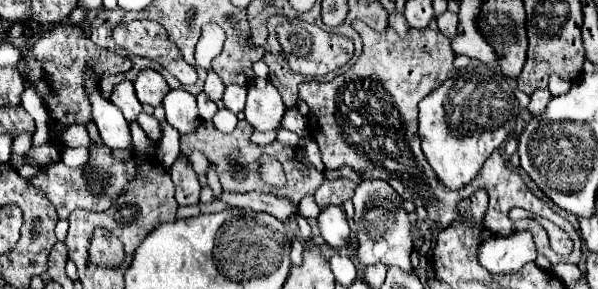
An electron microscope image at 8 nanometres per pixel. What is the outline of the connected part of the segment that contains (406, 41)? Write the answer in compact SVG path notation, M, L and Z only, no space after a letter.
M354 22L354 28L364 42L364 52L358 62L342 76L336 76L332 82L302 82L298 86L300 98L310 106L310 134L320 146L324 166L336 170L348 164L362 178L386 180L404 200L412 200L416 206L424 206L428 210L428 218L440 228L446 228L458 220L456 202L472 196L478 188L484 188L490 194L486 230L500 236L516 232L516 224L508 218L508 212L512 206L520 206L560 226L574 242L574 250L568 256L568 262L578 264L582 252L576 228L564 216L560 216L560 212L552 210L542 198L530 192L524 178L508 168L500 150L494 150L494 154L486 160L478 172L478 180L474 178L470 186L464 186L456 192L446 190L446 186L438 182L438 176L426 162L418 138L418 102L444 80L454 76L456 70L452 60L456 54L450 48L450 40L430 28L410 28L406 38L400 38L394 28L376 32L362 22Z

